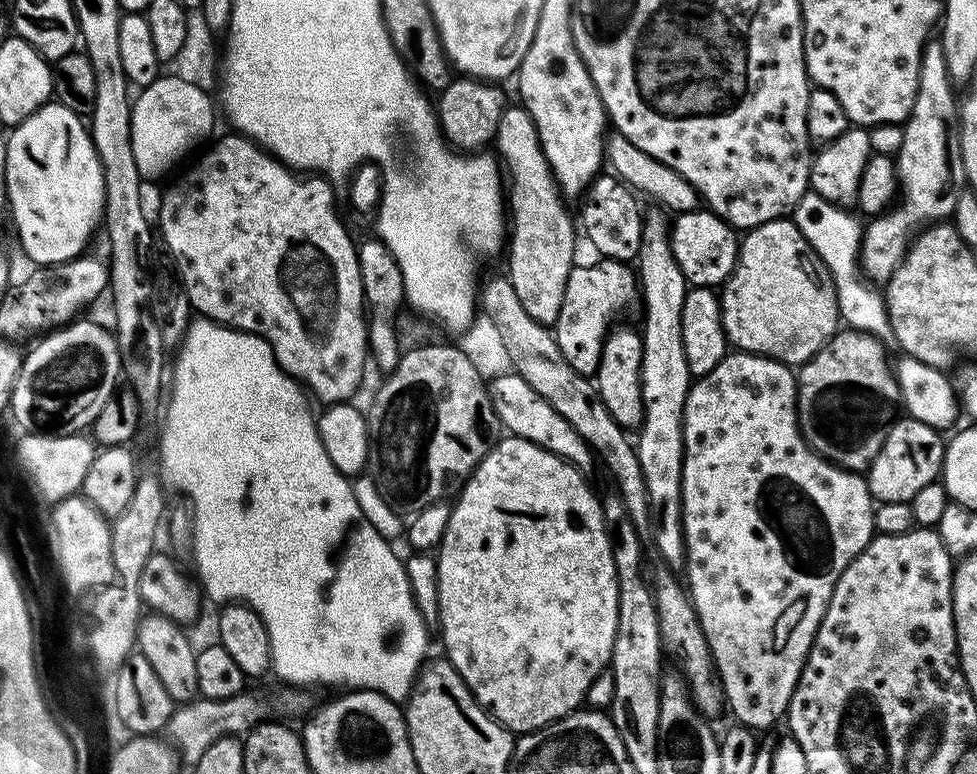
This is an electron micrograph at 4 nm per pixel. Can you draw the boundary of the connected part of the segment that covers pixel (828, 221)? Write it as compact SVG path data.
M809 190L796 203L794 219L801 234L814 246L814 250L823 258L824 265L832 272L832 278L836 282L836 298L840 301L841 321L849 329L869 332L884 342L891 341L892 324L888 320L885 297L881 293L879 296L878 293L871 292L871 290L876 291L871 287L864 288L865 281L858 275L858 257L862 239L861 221L856 221L848 210L837 206L813 190Z

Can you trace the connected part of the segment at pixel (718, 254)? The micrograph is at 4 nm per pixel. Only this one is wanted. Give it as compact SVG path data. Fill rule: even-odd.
M711 210L682 212L675 219L670 228L670 243L685 281L697 288L723 285L736 269L740 255L737 229Z

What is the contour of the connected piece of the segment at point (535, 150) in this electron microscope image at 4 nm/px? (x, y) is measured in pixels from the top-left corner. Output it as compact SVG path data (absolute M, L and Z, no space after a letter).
M523 106L505 107L500 125L494 137L495 143L500 143L500 150L512 171L512 208L510 204L510 247L508 252L507 279L514 286L514 294L518 294L523 309L534 316L539 324L555 325L562 304L565 302L566 282L569 280L570 270L576 266L576 232L572 229L572 220L564 209L566 203L560 188L549 168L547 158L536 136L536 124L532 115Z

